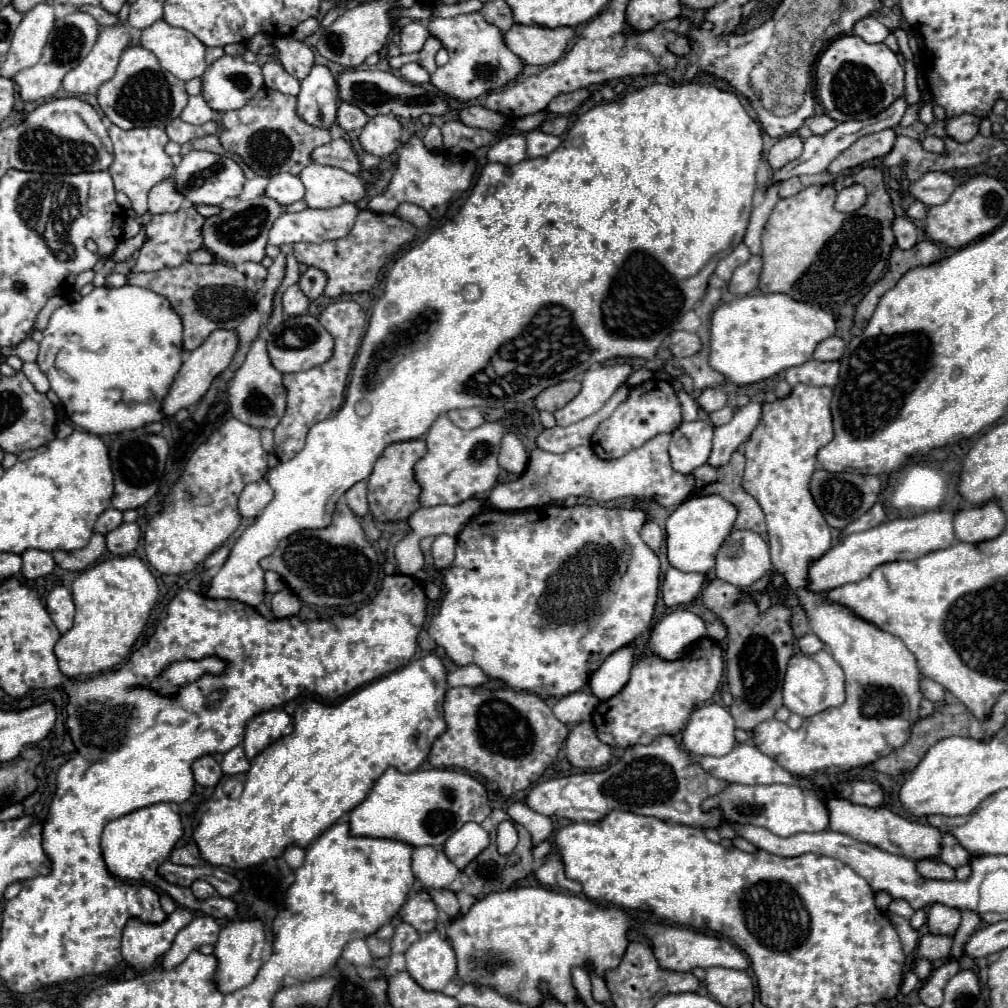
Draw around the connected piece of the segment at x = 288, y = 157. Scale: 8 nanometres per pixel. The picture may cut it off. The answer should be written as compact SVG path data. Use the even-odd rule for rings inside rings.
M262 87L248 105L236 111L226 111L220 119L220 143L226 151L236 153L242 161L256 173L264 177L274 177L278 173L298 175L310 161L310 153L332 141L330 133L324 129L316 129L304 123L296 115L296 97L284 95L280 91L272 91Z

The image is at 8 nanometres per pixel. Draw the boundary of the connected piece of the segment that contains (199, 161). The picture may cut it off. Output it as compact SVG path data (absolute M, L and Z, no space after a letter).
M190 151L176 167L174 185L192 205L222 205L226 199L238 197L244 187L244 173L236 161L210 151Z

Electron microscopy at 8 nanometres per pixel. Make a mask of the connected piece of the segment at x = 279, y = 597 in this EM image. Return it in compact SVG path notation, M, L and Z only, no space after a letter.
M284 589L272 597L272 613L278 619L294 617L298 615L298 611L300 611L300 599L290 589Z

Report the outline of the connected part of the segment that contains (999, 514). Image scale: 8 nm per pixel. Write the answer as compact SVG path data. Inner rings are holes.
M996 503L958 511L954 517L956 539L964 543L980 543L998 537L1006 527L1006 515Z

